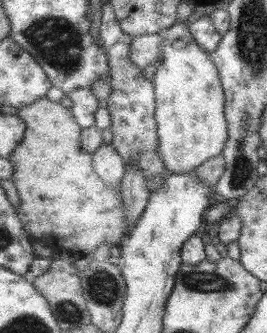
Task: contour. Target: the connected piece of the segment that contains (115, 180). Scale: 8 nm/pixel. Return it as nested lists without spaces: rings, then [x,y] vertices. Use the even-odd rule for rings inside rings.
[[[112,143],[103,144],[97,152],[93,153],[93,166],[105,184],[117,190],[121,189],[121,182],[127,172],[127,164]]]

